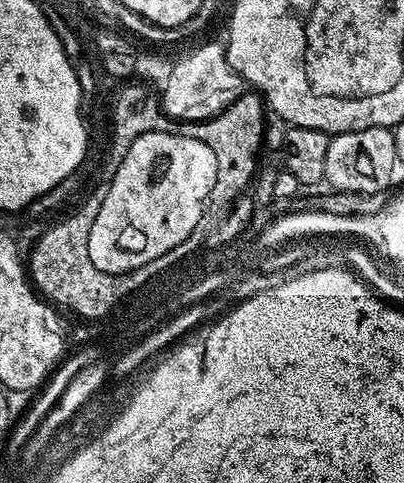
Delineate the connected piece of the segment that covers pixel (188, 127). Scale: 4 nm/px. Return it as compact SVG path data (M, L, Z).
M137 85L139 86L125 87L115 98L115 107L111 110L115 127L109 130L109 136L115 139L115 150L131 146L133 140L137 140L137 136L145 136L145 132L158 130L189 136L201 140L201 144L209 144L209 148L213 148L213 156L217 156L217 180L203 209L207 218L203 219L202 226L207 228L209 224L219 222L229 213L234 203L248 193L247 185L255 174L255 165L259 162L259 149L263 146L264 99L258 93L244 92L215 118L204 122L180 122L162 110L160 95L150 85Z

